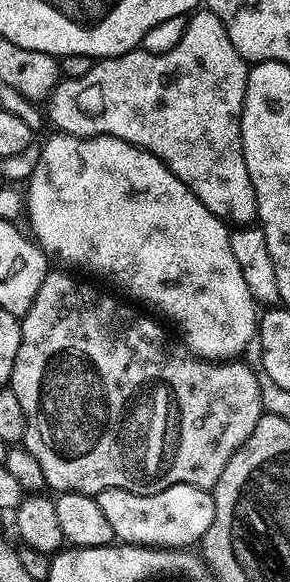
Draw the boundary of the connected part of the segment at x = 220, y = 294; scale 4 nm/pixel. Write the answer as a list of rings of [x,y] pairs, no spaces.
[[[53,132],[49,139],[44,139],[39,164],[35,164],[35,172],[27,183],[27,216],[28,212],[30,226],[28,229],[37,245],[45,251],[50,259],[58,258],[65,265],[62,267],[68,268],[70,271],[86,270],[89,274],[98,274],[99,277],[106,278],[107,281],[114,282],[117,286],[122,286],[134,298],[134,300],[132,299],[134,303],[142,302],[142,304],[137,304],[142,307],[150,306],[150,308],[145,307],[150,311],[158,310],[158,312],[153,312],[160,315],[166,323],[174,322],[177,325],[178,332],[176,331],[176,333],[179,335],[180,341],[197,357],[210,360],[233,360],[244,355],[245,349],[258,337],[259,303],[251,296],[251,288],[247,288],[247,283],[243,281],[243,272],[239,272],[239,264],[235,260],[235,255],[231,253],[230,227],[215,217],[197,199],[195,192],[191,192],[191,188],[187,188],[187,184],[183,184],[183,180],[179,180],[170,172],[169,167],[164,166],[157,157],[151,152],[147,152],[142,146],[135,146],[132,142],[112,138],[109,134],[97,134],[93,138],[77,138],[74,134]]]

